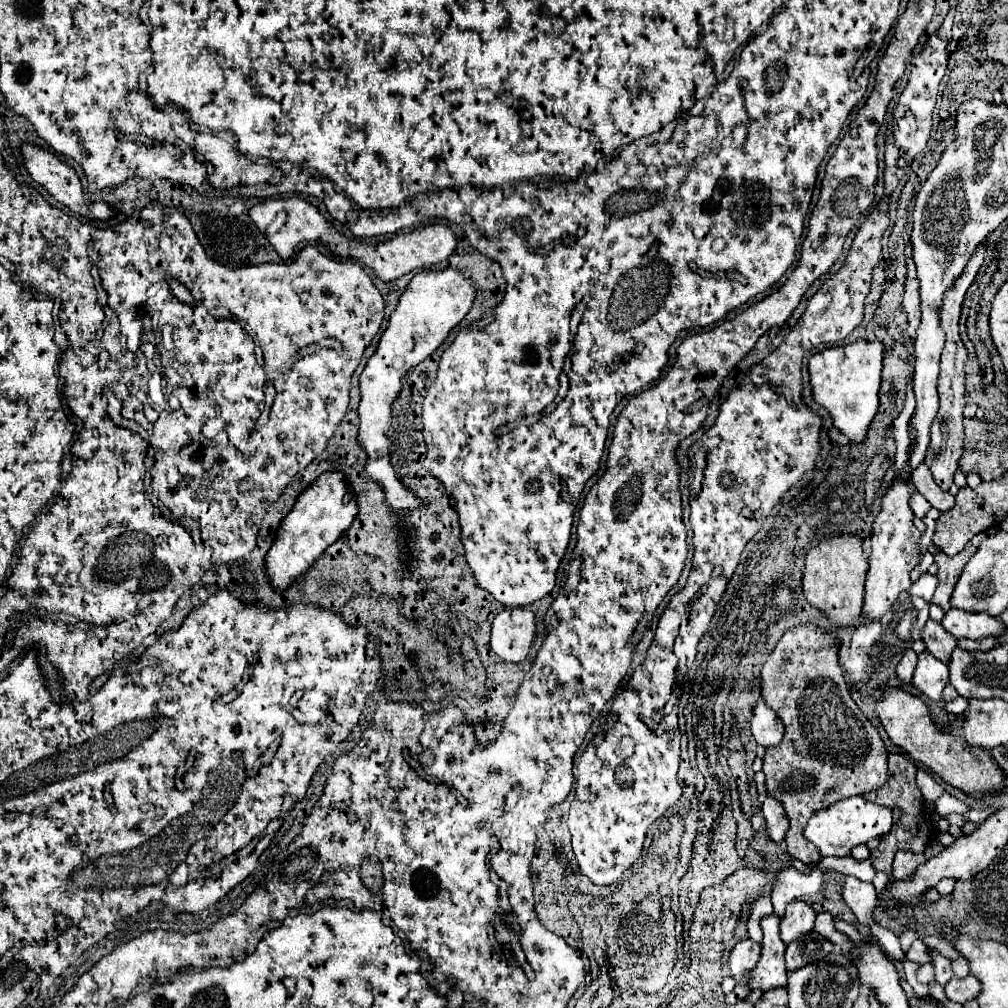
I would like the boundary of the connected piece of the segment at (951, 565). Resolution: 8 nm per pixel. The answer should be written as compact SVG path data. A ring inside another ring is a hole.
M980 533L980 535L972 537L972 539L968 541L968 545L964 547L964 551L960 551L960 555L948 557L948 555L944 555L942 551L938 551L938 553L934 555L934 561L936 561L936 565L938 565L938 573L936 573L936 577L938 577L938 587L936 587L934 597L932 597L930 603L940 605L944 611L950 609L950 595L952 595L952 591L954 591L954 585L958 583L958 577L960 577L964 565L966 565L968 559L976 553L976 549L978 549L978 545L984 541L984 537L988 537L988 535L986 535L986 533Z

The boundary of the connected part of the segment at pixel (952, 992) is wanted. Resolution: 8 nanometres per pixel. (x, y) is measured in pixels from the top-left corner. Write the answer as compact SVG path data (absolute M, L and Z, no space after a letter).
M966 975L962 979L952 977L944 987L944 993L954 1003L966 1003L968 999L974 999L980 993L980 981L972 979L972 975Z

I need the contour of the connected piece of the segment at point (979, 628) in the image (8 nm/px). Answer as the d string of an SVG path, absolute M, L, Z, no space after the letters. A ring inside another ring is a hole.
M950 609L942 621L942 627L950 631L954 637L1002 637L1006 633L1006 625L1000 617L992 617L986 613L966 613L960 609Z

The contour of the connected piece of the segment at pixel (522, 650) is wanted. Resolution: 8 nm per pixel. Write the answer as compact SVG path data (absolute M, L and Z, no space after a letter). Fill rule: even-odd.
M504 609L492 623L490 649L504 661L520 663L530 655L536 635L536 615L530 609Z

